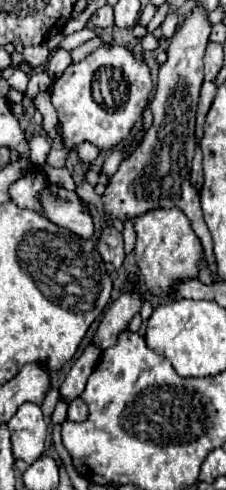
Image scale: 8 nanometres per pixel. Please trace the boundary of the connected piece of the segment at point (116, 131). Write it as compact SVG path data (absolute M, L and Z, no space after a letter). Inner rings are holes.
M102 45L94 53L90 53L84 61L72 63L64 71L64 75L58 81L52 83L52 105L58 113L58 121L60 121L60 127L62 127L62 137L64 137L64 143L68 147L61 150L51 150L46 162L54 167L65 166L68 150L76 151L76 147L84 141L94 143L98 149L114 149L116 145L120 145L124 139L130 137L134 125L142 119L142 111L148 105L150 95L152 95L152 79L150 79L148 65L136 61L132 51L124 45ZM102 69L104 69L104 97L102 95L92 95L92 83L98 81ZM112 79L118 81L118 89L112 87Z

